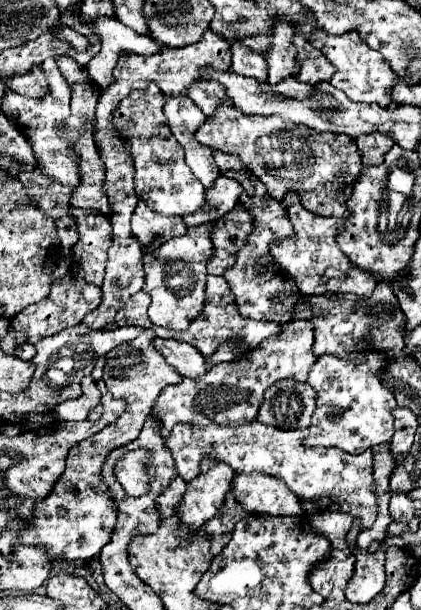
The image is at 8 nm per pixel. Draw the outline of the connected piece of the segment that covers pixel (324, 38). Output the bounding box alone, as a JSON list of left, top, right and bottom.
[308,31,396,107]

